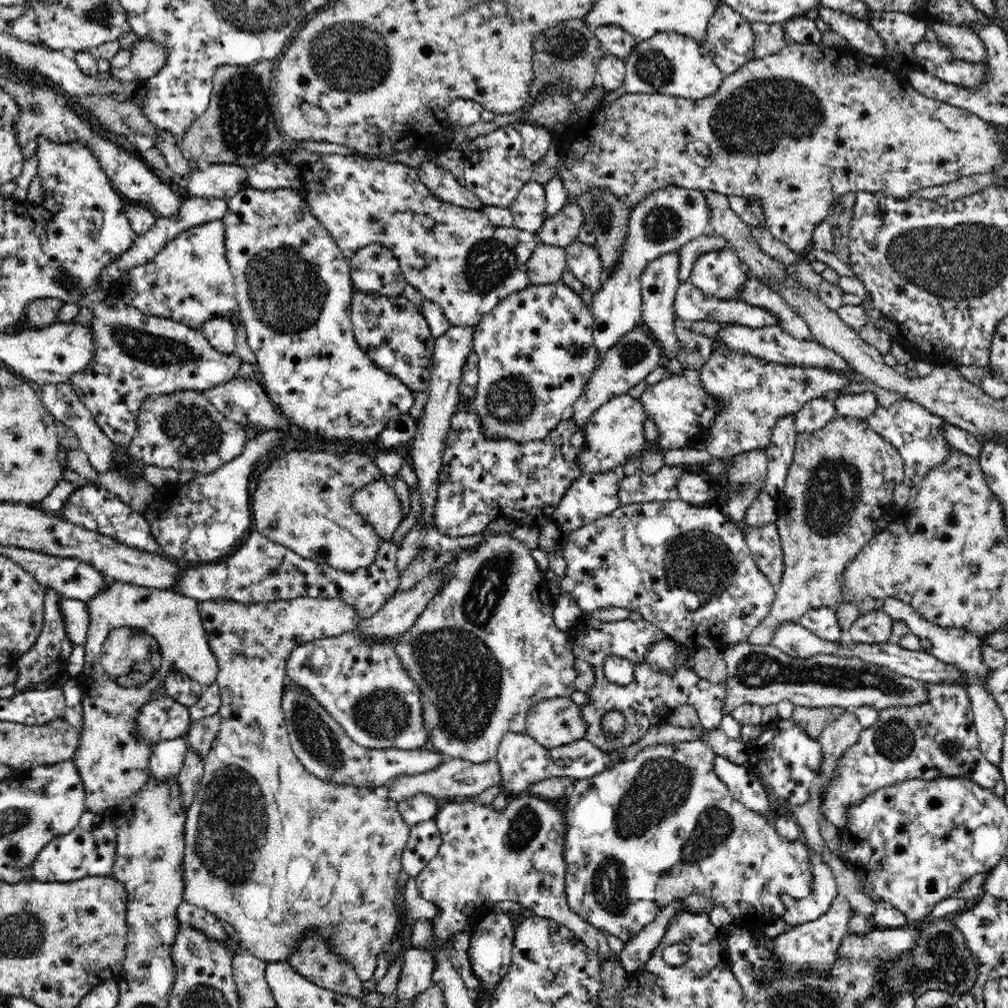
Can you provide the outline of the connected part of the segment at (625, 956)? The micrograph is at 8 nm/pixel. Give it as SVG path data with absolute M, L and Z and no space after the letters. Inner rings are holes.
M676 904L666 906L652 924L644 926L636 938L626 942L626 948L620 954L620 964L624 966L626 974L632 970L638 970L640 966L644 966L644 962L648 962L652 958L652 950L656 950L656 946L662 944L668 924L670 924L672 916L676 914L676 908L678 908Z

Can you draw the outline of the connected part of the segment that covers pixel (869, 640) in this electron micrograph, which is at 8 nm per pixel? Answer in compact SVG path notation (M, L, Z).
M870 610L854 620L848 640L858 644L888 644L892 640L894 620L884 610Z

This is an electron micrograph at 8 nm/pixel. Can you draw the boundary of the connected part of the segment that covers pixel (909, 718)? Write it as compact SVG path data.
M928 684L928 702L880 710L880 720L872 728L862 730L858 744L838 760L836 778L824 790L820 812L836 828L844 828L852 804L864 802L880 788L912 778L966 778L994 790L1002 780L1002 770L984 758L974 724L974 710L964 684Z

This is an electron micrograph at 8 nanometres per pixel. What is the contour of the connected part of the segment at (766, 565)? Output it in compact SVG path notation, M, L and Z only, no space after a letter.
M776 524L746 528L746 542L762 574L778 588L784 576L784 550Z

